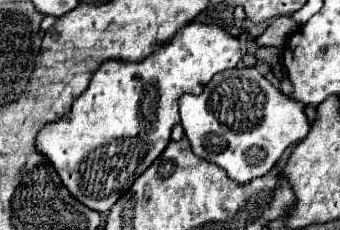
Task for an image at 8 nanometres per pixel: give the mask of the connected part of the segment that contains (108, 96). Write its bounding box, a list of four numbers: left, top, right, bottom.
[37,23,243,213]

